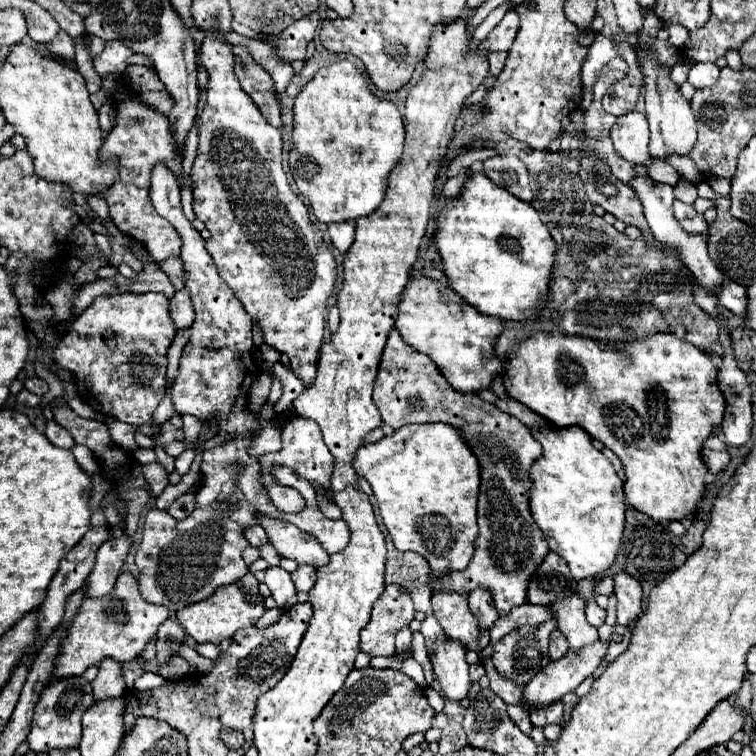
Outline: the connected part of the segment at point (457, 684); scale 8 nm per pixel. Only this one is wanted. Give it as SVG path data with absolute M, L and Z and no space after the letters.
M441 640L435 642L431 650L431 666L437 674L439 684L443 686L447 700L463 700L467 698L471 678L469 664L465 662L465 644L459 640Z

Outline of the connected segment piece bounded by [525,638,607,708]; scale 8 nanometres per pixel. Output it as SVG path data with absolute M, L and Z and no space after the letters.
M601 638L597 642L593 642L591 646L585 646L581 650L567 650L563 654L563 658L549 662L527 686L525 686L525 706L549 706L551 702L563 698L567 692L573 692L587 676L591 676L601 660L607 656L607 642L603 642Z

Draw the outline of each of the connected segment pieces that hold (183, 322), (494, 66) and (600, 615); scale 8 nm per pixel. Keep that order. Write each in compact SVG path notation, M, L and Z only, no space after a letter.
M185 288L175 292L175 296L169 300L169 314L177 330L185 330L193 324L193 304Z
M491 52L489 54L489 64L491 64L491 74L493 76L501 74L501 70L505 66L505 60L507 60L507 52Z
M587 600L587 608L585 608L585 614L587 614L587 620L591 626L599 628L603 622L605 622L605 610L599 608L595 604L595 600Z

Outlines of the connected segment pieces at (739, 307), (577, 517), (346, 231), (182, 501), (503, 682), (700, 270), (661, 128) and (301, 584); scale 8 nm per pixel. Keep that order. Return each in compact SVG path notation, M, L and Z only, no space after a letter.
M723 280L721 288L715 290L715 294L723 308L731 310L737 316L745 314L745 286L731 280Z
M549 422L539 428L531 428L533 438L543 446L543 454L533 462L529 468L529 510L537 526L541 528L545 540L549 542L549 550L559 554L573 578L587 578L597 576L607 570L607 566L613 564L613 558L617 556L617 550L621 546L621 534L625 528L625 496L623 496L623 480L613 470L611 462L591 444L591 436L579 428L579 426L567 426L559 428Z
M341 222L341 224L329 224L329 234L331 234L331 242L333 246L345 254L351 244L353 244L353 234L355 234L355 226L353 222Z
M193 492L179 496L179 498L167 508L167 512L169 512L173 518L177 518L177 520L187 518L193 510L195 510L195 494L193 494Z
M485 658L485 660L483 660L483 666L485 666L485 672L487 672L489 680L491 680L489 688L491 688L497 696L501 696L505 704L519 704L519 706L521 706L521 702L523 702L523 686L515 684L515 680L511 680L511 678L501 676L501 674L495 670L491 658Z
M647 176L633 178L633 180L629 182L629 186L635 190L639 202L643 204L643 208L645 208L645 218L647 218L649 228L653 230L655 238L657 238L661 244L665 244L667 248L675 250L675 252L679 254L679 258L683 260L683 264L695 274L695 278L701 280L701 286L705 286L709 292L713 292L713 290L717 288L717 282L721 282L723 274L715 268L713 260L711 260L709 254L707 254L707 238L705 238L703 234L689 234L689 232L685 232L685 230L681 228L681 224L673 218L673 210L671 210L673 200L675 200L675 198L673 198L673 188L671 188L669 184L653 184Z
M651 40L651 52L641 52L641 44L635 44L637 60L641 64L645 76L645 106L647 106L647 122L651 130L649 156L655 160L665 160L671 154L689 156L697 140L697 120L691 110L689 100L685 100L679 92L679 84L671 80L671 68L677 64L679 50L663 40Z
M299 566L291 576L293 576L293 584L299 592L309 592L317 580L313 566Z

